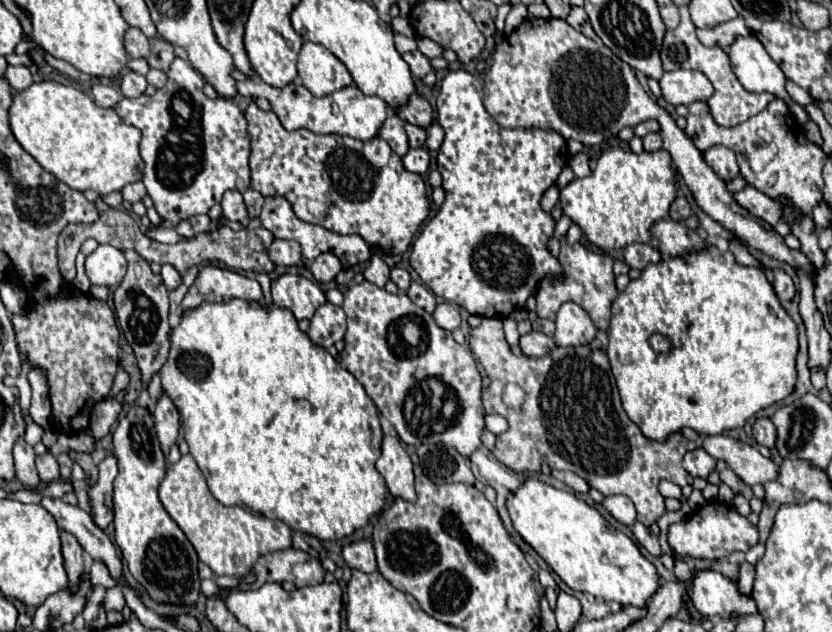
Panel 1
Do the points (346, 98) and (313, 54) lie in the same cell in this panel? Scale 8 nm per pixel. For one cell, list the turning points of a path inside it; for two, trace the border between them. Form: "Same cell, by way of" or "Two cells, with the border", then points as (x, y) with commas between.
Two cells, with the border (299, 81), (315, 97), (327, 96), (328, 94), (335, 92), (336, 90), (341, 90), (342, 88), (346, 88), (346, 86), (354, 85)

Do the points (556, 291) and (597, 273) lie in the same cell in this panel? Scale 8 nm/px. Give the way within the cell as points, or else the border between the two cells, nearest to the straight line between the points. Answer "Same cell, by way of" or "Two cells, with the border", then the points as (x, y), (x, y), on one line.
Same cell, by way of (579, 278), (587, 271), (594, 269)

